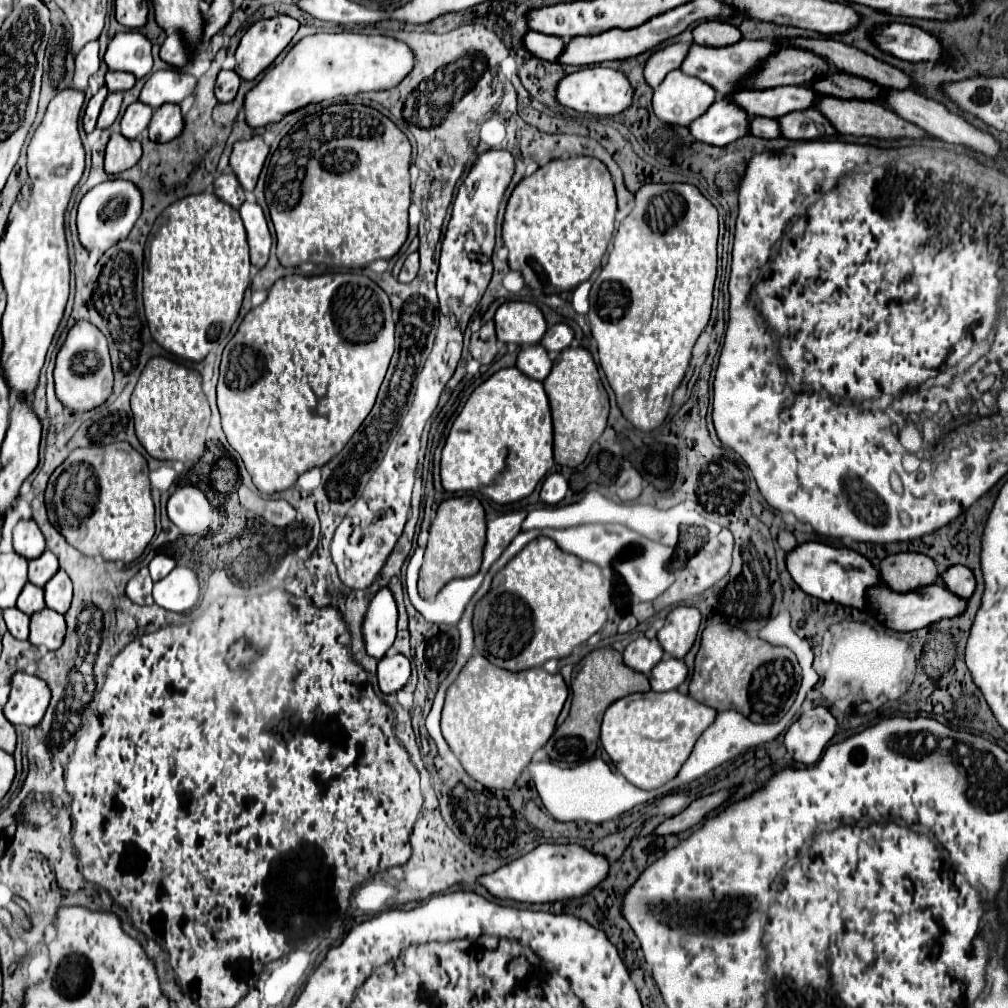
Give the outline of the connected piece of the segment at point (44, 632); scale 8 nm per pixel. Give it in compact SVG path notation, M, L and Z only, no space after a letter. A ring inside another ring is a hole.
M49 608L39 610L31 616L31 634L29 642L35 646L47 646L57 650L65 638L65 618Z

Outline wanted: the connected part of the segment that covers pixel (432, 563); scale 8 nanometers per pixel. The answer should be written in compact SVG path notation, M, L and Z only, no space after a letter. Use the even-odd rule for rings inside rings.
M471 494L443 500L439 504L437 516L431 522L429 544L425 548L425 562L419 574L419 594L423 598L433 598L439 590L455 578L467 578L479 572L483 562L485 546L485 510L481 502Z

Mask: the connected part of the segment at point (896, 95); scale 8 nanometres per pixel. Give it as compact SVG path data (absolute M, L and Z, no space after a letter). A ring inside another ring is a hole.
M887 90L889 92L889 98L885 98L887 102L887 108L895 110L895 114L899 114L901 118L921 126L923 130L927 130L931 136L935 138L941 138L949 144L957 144L957 146L965 146L965 148L971 148L973 152L977 154L983 154L991 160L995 160L999 154L1001 154L1001 144L999 140L995 140L989 132L983 132L979 128L975 128L973 124L969 124L965 118L961 118L959 114L953 114L949 112L943 104L931 100L931 98L925 98L917 92L911 92L911 90Z

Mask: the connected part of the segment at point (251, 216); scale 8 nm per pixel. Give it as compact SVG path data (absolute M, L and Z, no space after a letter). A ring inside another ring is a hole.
M245 202L239 208L239 212L247 230L247 240L251 248L251 264L257 268L263 268L269 260L269 250L271 250L271 232L267 228L265 214L261 206L255 202Z

